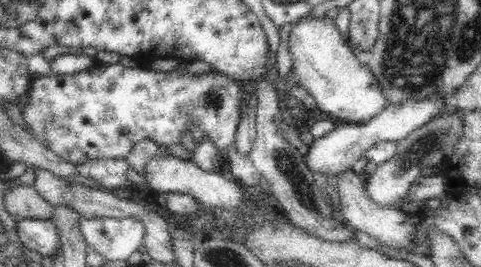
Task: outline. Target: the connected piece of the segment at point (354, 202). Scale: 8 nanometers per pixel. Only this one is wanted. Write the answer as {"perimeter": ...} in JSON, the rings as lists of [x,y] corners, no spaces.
{"perimeter":[[[352,167],[338,174],[336,190],[339,193],[341,218],[349,224],[356,233],[367,234],[379,239],[387,247],[408,251],[414,237],[417,220],[413,215],[405,213],[402,209],[383,208],[373,203],[366,193],[365,181],[362,174],[353,171]]]}

